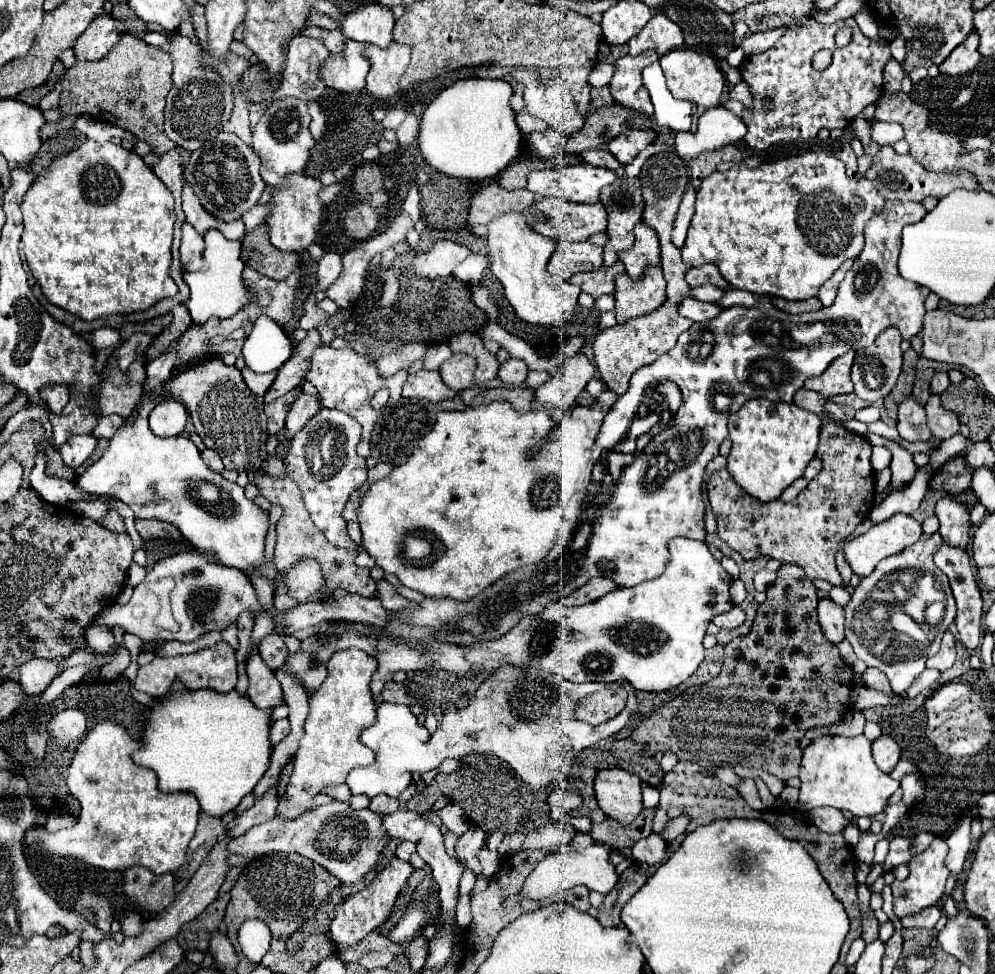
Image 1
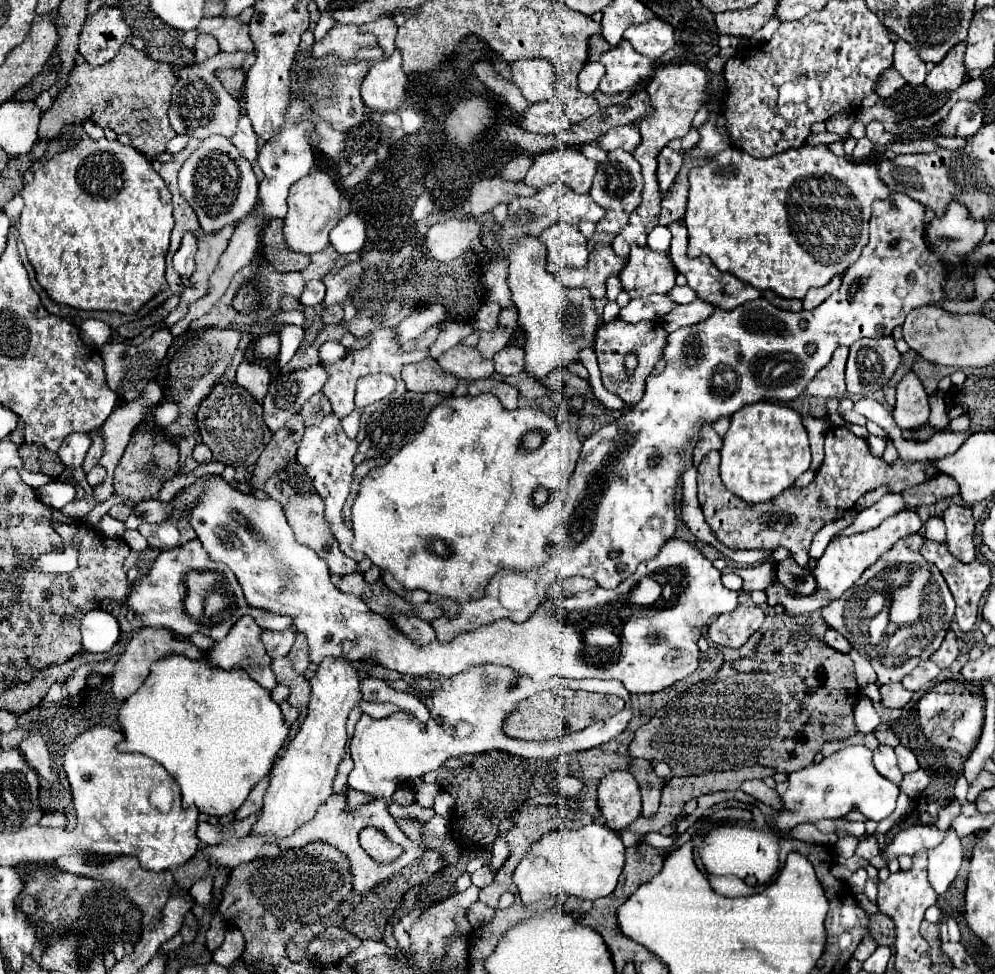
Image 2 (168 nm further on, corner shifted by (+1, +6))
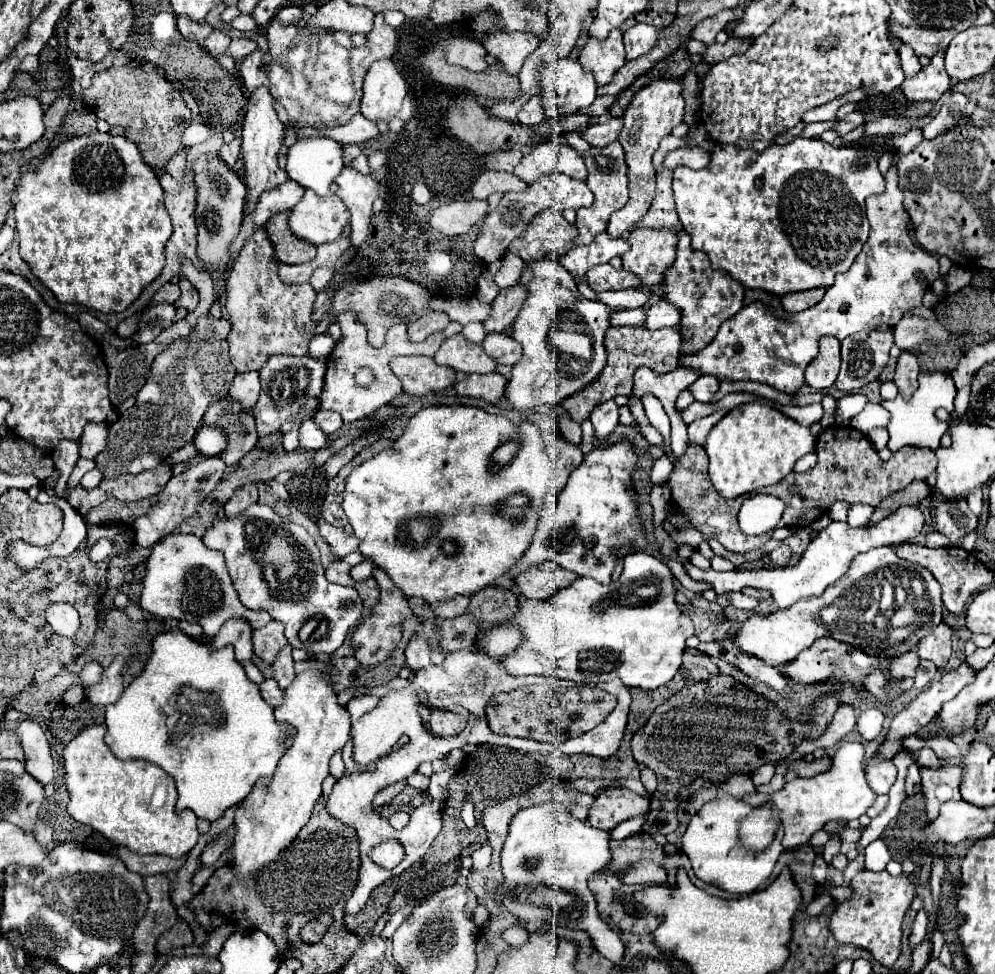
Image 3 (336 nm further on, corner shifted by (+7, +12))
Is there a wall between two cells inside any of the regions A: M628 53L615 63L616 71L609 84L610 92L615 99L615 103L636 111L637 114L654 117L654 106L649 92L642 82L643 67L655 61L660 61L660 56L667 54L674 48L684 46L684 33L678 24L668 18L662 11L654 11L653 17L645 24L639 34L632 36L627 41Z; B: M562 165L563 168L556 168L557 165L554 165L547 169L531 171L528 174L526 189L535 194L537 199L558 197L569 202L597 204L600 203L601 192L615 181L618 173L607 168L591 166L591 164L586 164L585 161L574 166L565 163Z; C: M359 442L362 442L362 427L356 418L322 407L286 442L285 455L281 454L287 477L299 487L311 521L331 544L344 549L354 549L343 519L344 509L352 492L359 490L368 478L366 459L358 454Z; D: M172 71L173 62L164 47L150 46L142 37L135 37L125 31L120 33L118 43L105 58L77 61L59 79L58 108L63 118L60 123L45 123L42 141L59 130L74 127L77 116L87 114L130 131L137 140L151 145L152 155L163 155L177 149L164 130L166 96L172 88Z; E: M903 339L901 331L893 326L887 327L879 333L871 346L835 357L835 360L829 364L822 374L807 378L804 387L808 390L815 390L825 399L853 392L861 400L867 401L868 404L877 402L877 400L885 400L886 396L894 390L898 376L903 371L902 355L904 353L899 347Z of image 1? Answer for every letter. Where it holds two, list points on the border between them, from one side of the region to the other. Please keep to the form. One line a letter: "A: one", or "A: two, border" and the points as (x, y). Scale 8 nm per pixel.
A: two, border (627, 53), (635, 55), (642, 51), (653, 49), (659, 56)
B: one
C: one
D: one
E: two, border (855, 352), (849, 374), (853, 384), (853, 391)

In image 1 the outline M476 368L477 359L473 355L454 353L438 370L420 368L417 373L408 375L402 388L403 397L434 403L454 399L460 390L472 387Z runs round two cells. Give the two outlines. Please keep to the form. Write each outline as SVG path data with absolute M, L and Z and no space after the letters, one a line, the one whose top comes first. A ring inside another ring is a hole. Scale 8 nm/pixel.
M454 353L445 360L438 369L441 379L446 386L457 391L472 387L477 359L473 355Z
M420 368L417 373L408 375L402 388L402 394L407 399L423 399L438 403L454 399L458 392L443 383L438 370Z

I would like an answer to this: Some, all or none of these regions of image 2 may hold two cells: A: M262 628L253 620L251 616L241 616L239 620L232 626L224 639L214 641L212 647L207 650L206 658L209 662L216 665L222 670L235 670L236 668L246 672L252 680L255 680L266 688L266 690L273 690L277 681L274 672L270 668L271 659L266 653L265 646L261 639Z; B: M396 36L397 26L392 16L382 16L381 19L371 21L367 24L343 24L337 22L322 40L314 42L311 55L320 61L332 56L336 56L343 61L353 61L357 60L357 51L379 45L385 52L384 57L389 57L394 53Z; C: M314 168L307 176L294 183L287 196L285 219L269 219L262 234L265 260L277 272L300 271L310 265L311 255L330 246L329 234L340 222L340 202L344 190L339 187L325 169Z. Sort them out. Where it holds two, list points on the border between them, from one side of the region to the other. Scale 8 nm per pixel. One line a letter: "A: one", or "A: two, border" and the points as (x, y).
A: one
B: two, border (359, 24), (358, 27), (362, 31), (369, 32), (377, 44)
C: two, border (284, 219), (282, 226), (284, 241), (295, 251), (310, 255)

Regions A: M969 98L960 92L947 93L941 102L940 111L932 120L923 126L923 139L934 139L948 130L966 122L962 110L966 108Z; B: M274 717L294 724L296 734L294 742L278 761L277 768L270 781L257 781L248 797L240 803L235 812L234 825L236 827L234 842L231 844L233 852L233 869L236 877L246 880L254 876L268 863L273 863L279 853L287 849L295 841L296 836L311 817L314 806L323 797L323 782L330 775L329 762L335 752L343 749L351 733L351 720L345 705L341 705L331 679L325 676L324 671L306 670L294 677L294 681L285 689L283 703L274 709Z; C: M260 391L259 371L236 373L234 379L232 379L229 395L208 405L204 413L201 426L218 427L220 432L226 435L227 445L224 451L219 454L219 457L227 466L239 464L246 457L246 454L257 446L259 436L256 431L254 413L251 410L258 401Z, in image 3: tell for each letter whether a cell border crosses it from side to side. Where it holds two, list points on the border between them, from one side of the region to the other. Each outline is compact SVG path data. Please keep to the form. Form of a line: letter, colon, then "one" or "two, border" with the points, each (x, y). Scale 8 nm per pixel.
A: one
B: one
C: two, border (228, 395), (233, 397), (244, 409), (250, 410)

